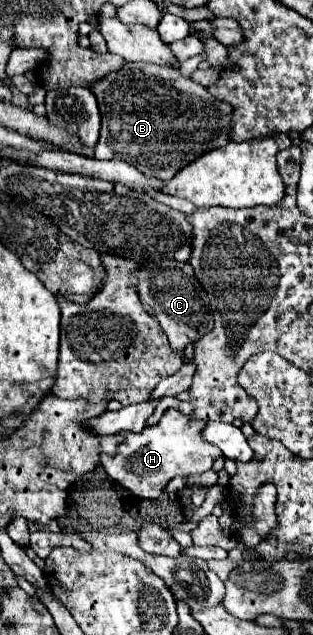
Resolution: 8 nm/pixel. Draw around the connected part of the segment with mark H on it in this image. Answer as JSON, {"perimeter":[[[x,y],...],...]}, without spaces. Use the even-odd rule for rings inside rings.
{"perimeter":[[[167,409],[161,421],[153,427],[145,427],[141,433],[123,433],[125,441],[117,445],[117,455],[101,455],[101,465],[107,475],[117,481],[121,487],[129,489],[137,497],[157,499],[163,487],[179,475],[203,473],[209,471],[213,461],[223,453],[201,439],[203,421],[195,421],[177,409]]]}

